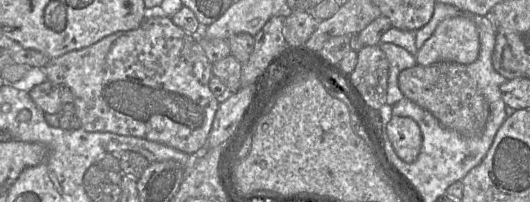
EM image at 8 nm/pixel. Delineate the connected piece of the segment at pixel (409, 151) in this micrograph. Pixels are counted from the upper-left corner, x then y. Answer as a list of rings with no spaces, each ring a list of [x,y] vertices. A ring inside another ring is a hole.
[[[393,116],[386,131],[396,155],[406,163],[413,163],[422,146],[422,133],[417,122],[407,116]]]

